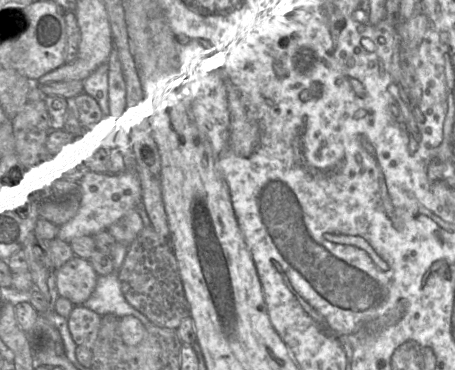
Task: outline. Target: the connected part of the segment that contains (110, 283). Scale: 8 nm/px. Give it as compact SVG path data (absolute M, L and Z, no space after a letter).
M117 272L99 275L95 289L90 297L81 305L96 312L100 316L114 314L118 318L132 315L139 319L143 325L148 324L144 314L132 306L124 297Z

